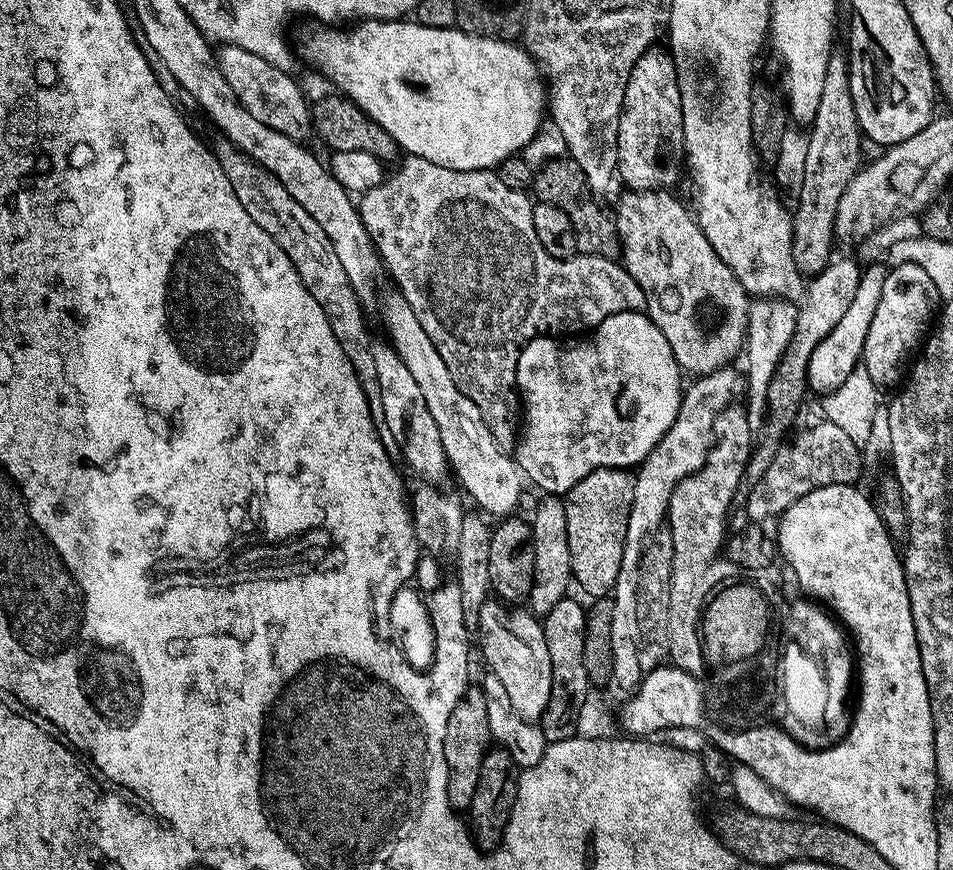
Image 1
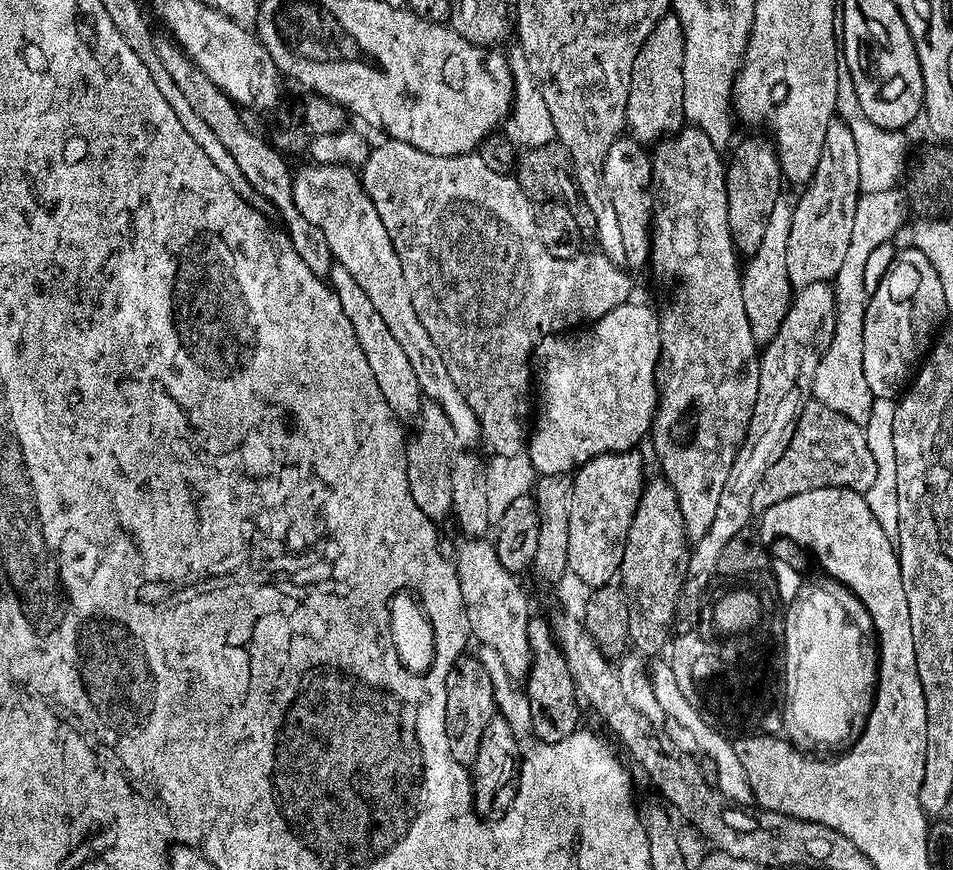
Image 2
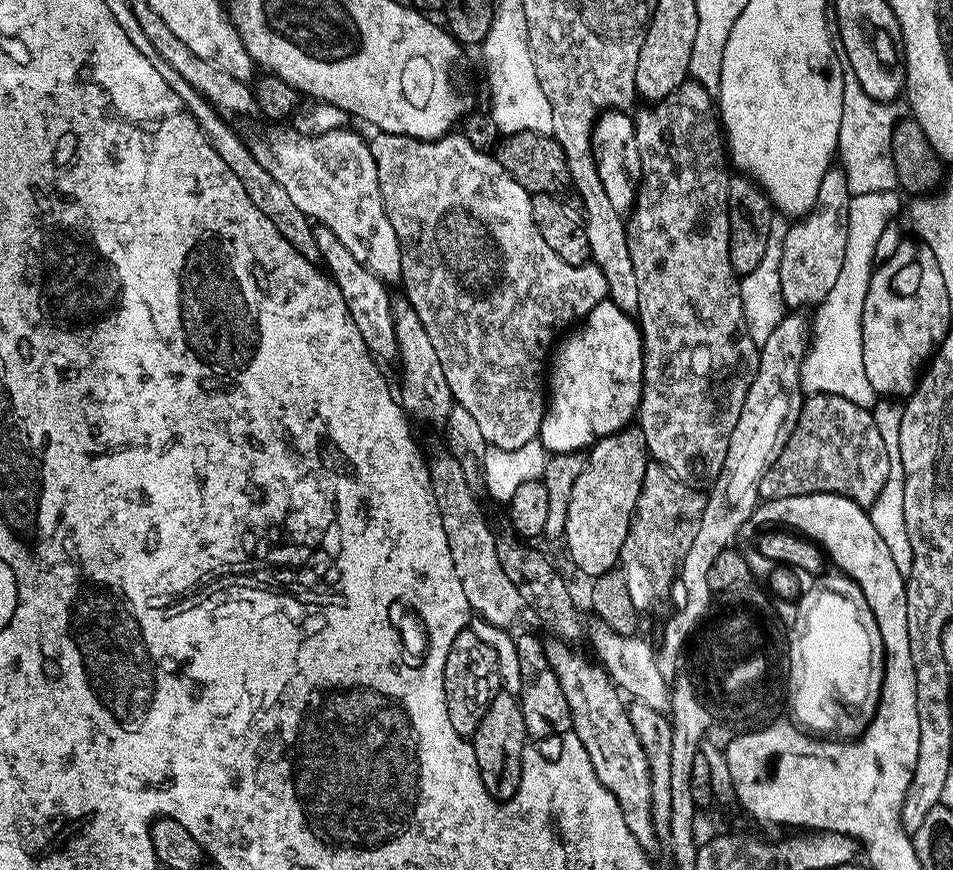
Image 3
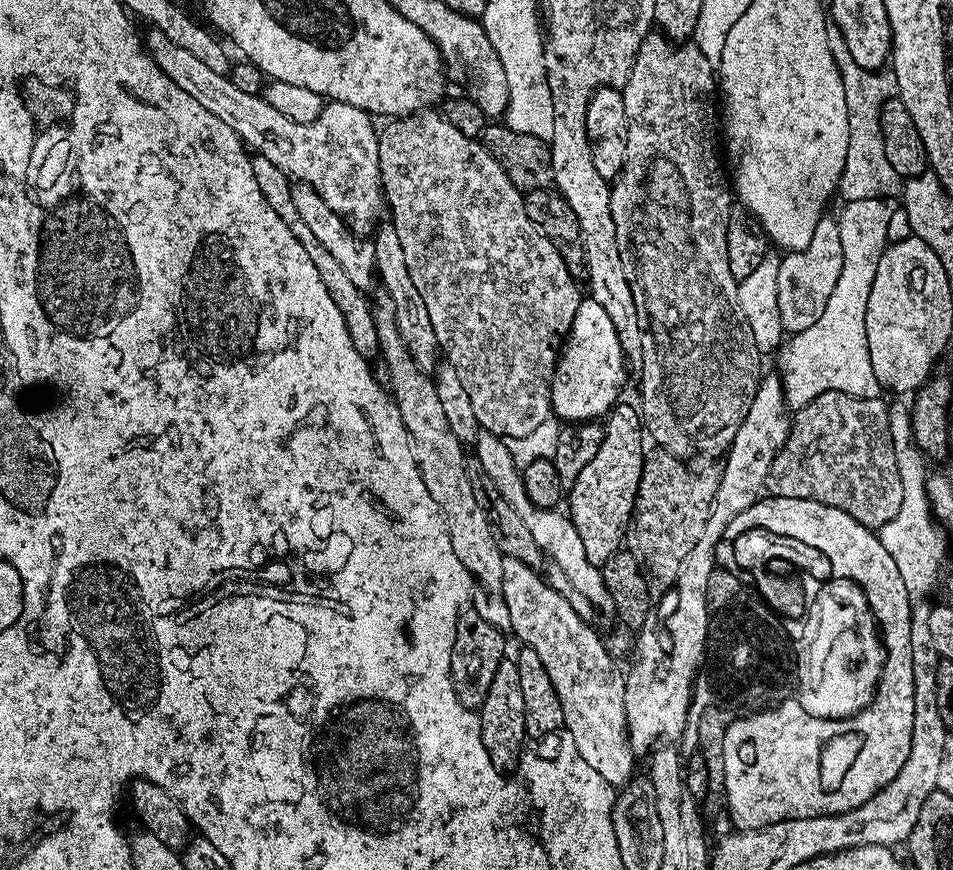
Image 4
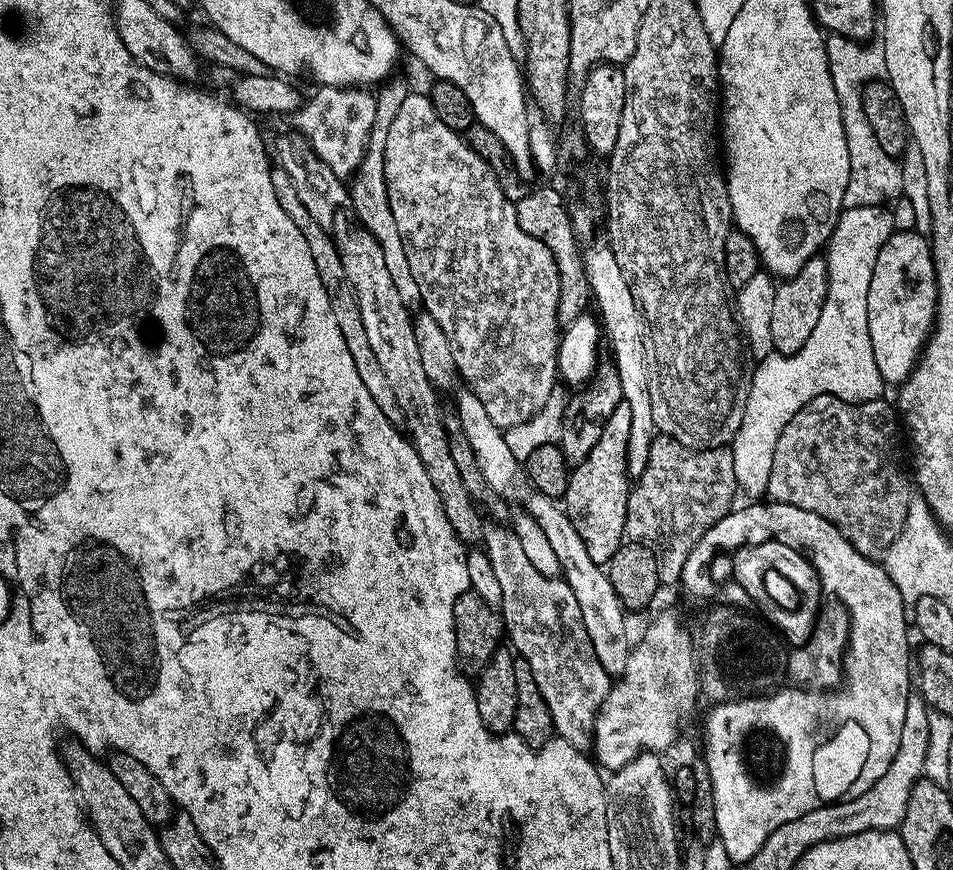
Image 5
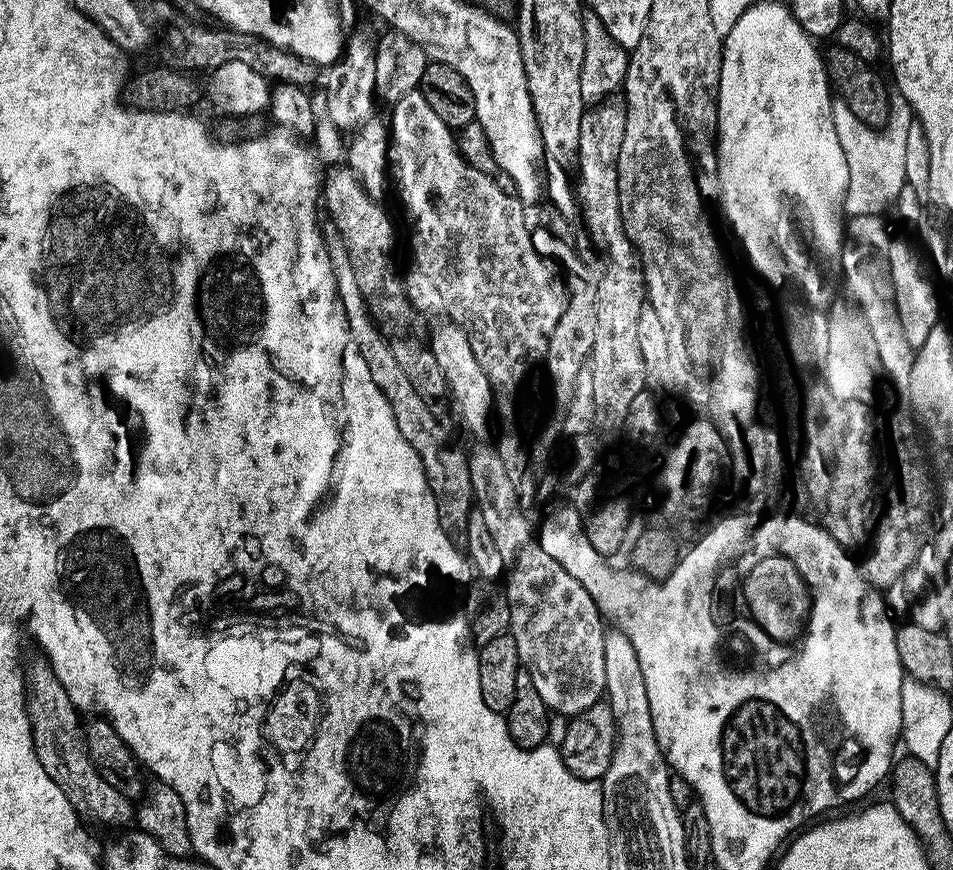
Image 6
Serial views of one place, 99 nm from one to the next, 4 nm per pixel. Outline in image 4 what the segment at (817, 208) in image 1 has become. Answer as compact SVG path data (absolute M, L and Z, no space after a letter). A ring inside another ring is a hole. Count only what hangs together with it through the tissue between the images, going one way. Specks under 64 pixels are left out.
M830 216L821 218L806 248L789 251L781 257L776 276L778 318L783 333L793 336L808 330L826 310L830 293L842 270L842 242L839 221Z

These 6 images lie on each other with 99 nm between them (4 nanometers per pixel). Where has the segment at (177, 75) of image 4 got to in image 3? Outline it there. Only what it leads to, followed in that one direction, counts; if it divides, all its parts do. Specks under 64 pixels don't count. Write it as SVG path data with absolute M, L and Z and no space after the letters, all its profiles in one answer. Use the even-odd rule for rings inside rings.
M272 126L268 132L268 140L260 140L257 144L253 143L251 150L256 155L256 161L276 179L278 186L282 186L286 189L286 194L290 194L294 206L298 206L298 210L302 210L302 214L306 214L309 220L315 222L319 227L334 230L334 238L338 238L338 242L342 242L342 246L346 246L346 250L350 250L350 254L354 254L354 258L358 258L358 262L362 262L362 266L366 266L366 270L373 272L386 285L399 285L404 275L400 243L398 242L398 234L394 234L394 226L390 226L390 218L386 218L386 206L382 202L382 190L378 186L378 166L374 166L372 146L367 139L363 140L358 133L351 132L350 129L351 127L345 126L338 130L330 130L321 136L311 136L309 140L296 140L296 144L288 144L288 148L292 148L292 160L288 160L286 164L284 162L284 126Z

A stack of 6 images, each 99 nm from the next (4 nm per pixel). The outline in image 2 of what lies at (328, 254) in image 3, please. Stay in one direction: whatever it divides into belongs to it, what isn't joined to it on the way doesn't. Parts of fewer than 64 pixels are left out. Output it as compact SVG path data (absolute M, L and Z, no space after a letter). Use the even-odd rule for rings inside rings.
M333 263L330 291L338 298L338 302L342 302L342 311L346 313L346 318L350 318L350 326L354 326L354 338L358 338L358 346L362 348L370 370L374 370L374 379L378 381L378 390L382 390L382 398L386 398L390 410L401 422L415 421L422 407L418 377L410 366L410 358L406 358L402 346L394 339L394 334L390 334L382 314L378 314L378 309L370 302L366 290L362 290L362 286L354 282L354 277L350 275L350 270L346 270L346 266Z

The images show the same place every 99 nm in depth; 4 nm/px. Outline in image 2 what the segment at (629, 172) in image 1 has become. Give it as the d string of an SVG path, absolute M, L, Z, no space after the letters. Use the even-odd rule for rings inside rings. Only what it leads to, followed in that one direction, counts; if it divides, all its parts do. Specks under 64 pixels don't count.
M665 14L650 30L638 58L634 58L634 70L630 74L630 98L626 102L626 128L633 140L644 146L679 132L685 123L684 91L682 90L682 58L684 57L684 31L674 14Z

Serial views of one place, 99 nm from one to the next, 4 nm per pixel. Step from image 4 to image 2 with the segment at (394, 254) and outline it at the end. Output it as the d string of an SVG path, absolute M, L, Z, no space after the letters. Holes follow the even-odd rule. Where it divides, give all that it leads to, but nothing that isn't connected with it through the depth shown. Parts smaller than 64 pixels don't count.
M428 402L421 407L419 416L414 421L416 436L409 435L406 440L406 482L410 482L410 492L414 502L426 518L433 522L449 519L452 512L451 502L451 464L454 457L452 444L457 443L450 418L442 406Z

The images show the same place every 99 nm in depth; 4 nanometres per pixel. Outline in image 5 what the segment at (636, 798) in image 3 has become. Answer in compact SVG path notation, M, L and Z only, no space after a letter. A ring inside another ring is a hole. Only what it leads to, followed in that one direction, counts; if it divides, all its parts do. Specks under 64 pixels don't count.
M492 523L496 524L483 529L482 547L490 558L490 566L494 566L494 575L502 585L502 602L498 608L504 617L507 639L512 639L511 647L518 653L519 659L530 662L530 670L534 670L534 682L538 682L538 690L542 690L542 698L546 698L546 706L550 706L555 735L578 749L587 749L593 743L596 716L612 688L613 677L602 670L602 662L598 662L598 654L594 654L590 634L586 634L582 610L578 610L578 598L574 598L574 590L570 590L568 581L540 574L526 558L511 527L504 525L503 528L500 525L503 523Z

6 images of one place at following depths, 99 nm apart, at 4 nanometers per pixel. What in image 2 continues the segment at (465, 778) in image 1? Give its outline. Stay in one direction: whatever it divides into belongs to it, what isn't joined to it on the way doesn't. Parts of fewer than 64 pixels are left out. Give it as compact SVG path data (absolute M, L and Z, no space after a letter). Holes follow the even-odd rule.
M461 655L454 662L446 678L446 742L450 742L450 754L453 758L465 766L472 765L478 758L478 742L482 742L486 722L497 715L490 674L486 674L475 655L468 655Z

